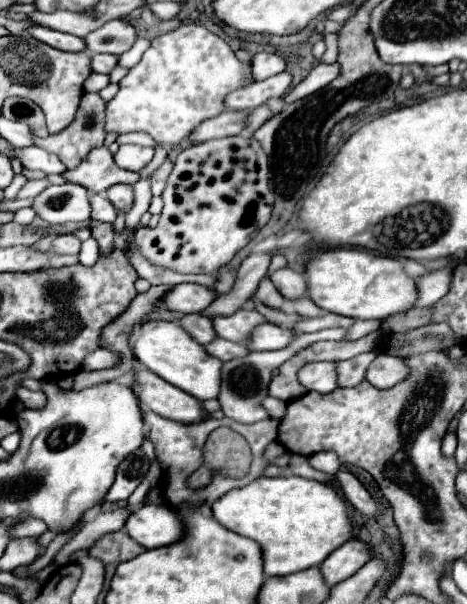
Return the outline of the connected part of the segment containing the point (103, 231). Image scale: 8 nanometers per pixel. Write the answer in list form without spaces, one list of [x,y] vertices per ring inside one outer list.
[[[90,221],[90,229],[92,229],[92,237],[98,239],[100,243],[100,251],[106,253],[112,249],[112,225],[110,223],[100,223],[100,221]]]

